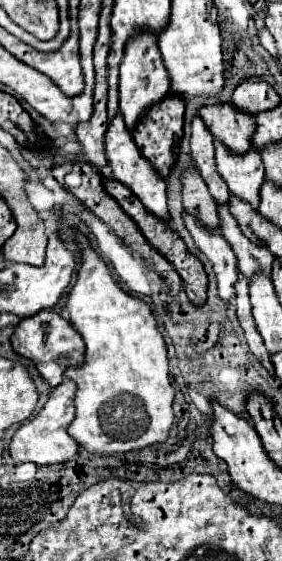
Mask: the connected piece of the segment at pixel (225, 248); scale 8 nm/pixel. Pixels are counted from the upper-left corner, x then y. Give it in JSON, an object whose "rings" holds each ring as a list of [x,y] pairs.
{"rings":[[[186,210],[182,212],[184,224],[188,232],[192,234],[196,246],[208,256],[208,260],[214,266],[216,280],[218,280],[218,296],[228,302],[234,296],[234,280],[238,278],[238,268],[236,268],[236,256],[230,250],[230,244],[218,230],[208,230],[202,226],[192,214]]]}

